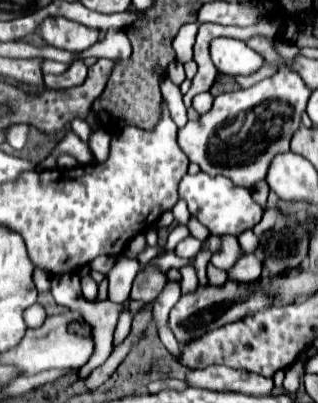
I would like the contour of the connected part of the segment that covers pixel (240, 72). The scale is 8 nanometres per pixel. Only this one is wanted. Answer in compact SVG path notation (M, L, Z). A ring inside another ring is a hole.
M215 38L209 44L215 68L227 76L249 76L263 66L263 56L235 38Z

